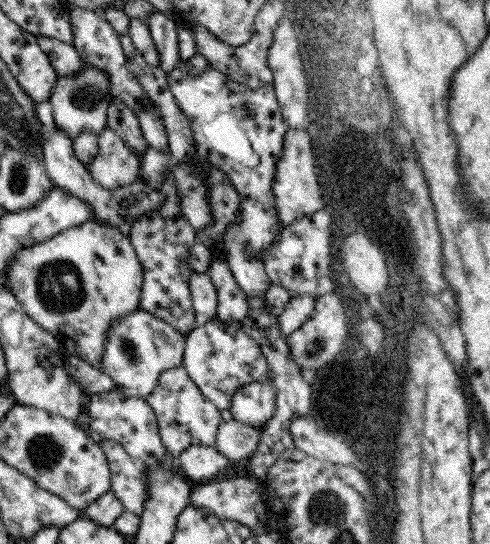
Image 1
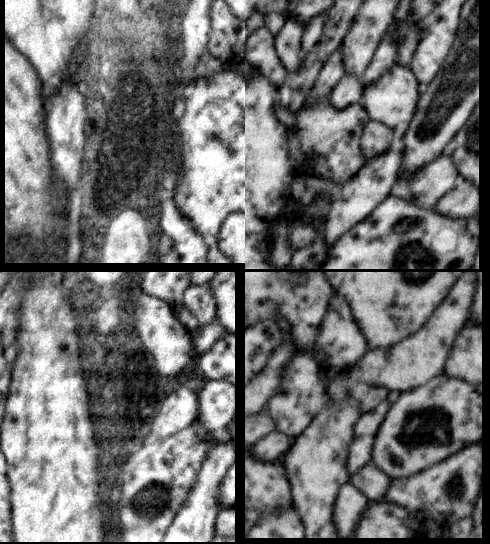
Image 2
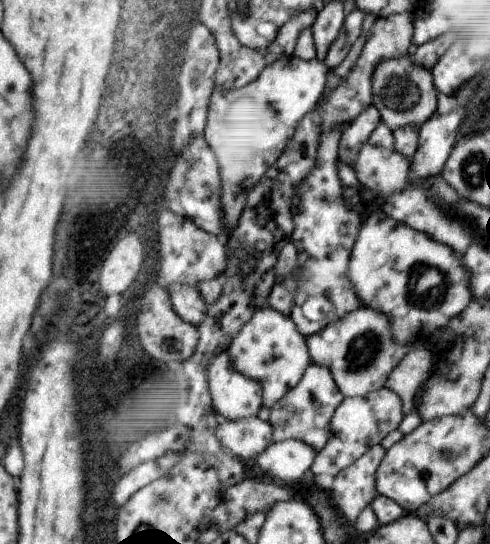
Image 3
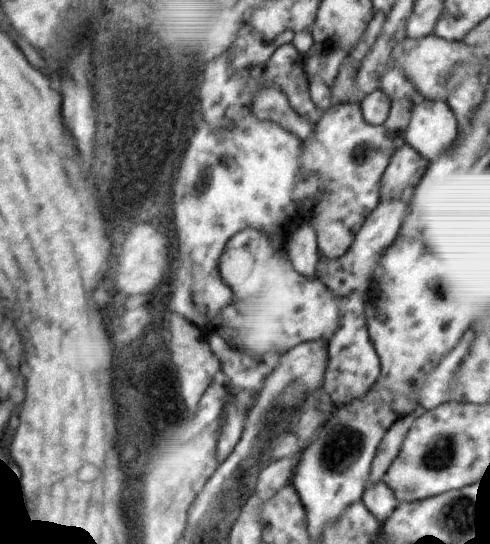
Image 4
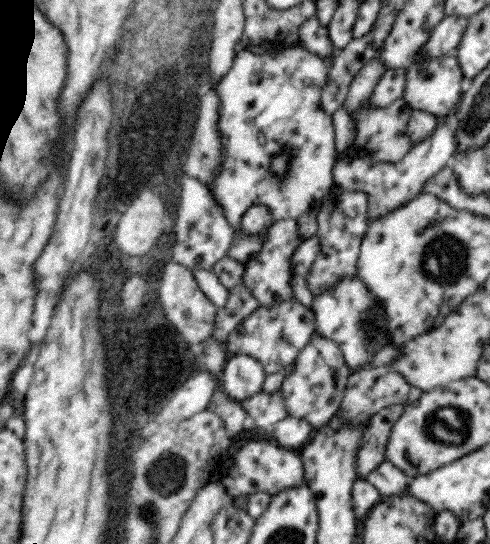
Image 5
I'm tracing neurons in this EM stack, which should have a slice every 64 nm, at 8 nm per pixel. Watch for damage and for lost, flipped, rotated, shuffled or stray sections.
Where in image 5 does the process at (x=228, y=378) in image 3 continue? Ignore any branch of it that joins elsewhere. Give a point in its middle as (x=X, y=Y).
(x=244, y=376)

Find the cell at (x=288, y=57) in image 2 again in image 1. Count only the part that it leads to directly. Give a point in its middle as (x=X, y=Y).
(x=163, y=32)

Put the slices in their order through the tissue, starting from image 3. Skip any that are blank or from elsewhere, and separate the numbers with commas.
3, 1, 5, 2, 4

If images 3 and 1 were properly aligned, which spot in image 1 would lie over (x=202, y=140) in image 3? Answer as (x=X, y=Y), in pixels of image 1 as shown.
(x=287, y=140)

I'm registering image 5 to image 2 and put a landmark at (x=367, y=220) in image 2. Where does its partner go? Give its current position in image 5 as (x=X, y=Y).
(x=404, y=213)

